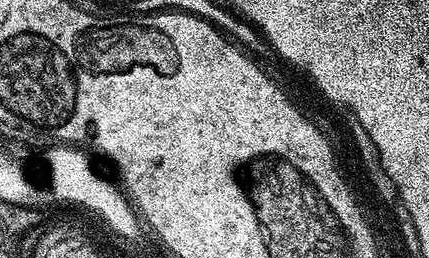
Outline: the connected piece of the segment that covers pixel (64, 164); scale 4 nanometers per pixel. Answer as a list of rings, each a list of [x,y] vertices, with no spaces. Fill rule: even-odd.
[[[59,145],[54,148],[53,153],[55,156],[51,159],[51,191],[61,202],[88,207],[100,215],[104,224],[115,223],[119,231],[127,231],[127,235],[140,238],[141,219],[130,198],[118,186],[115,188],[105,176],[95,172],[90,159],[92,156],[86,150],[75,145]]]

